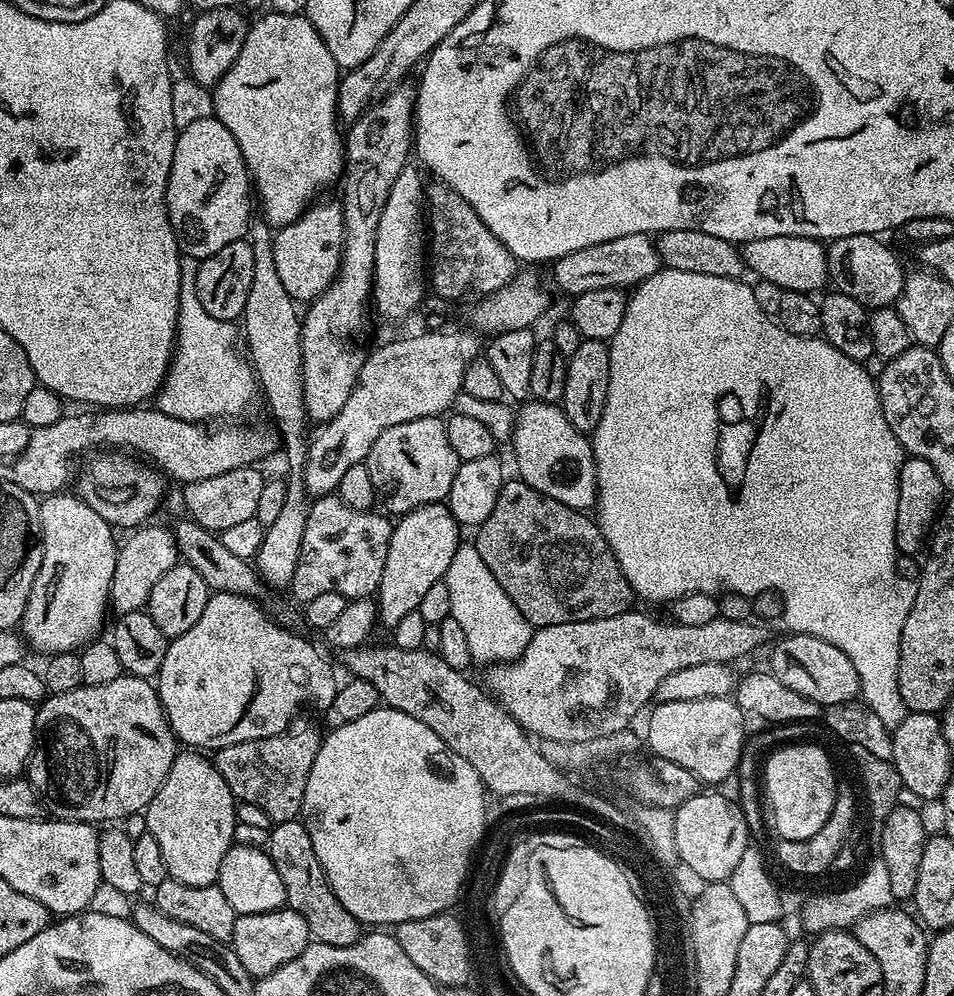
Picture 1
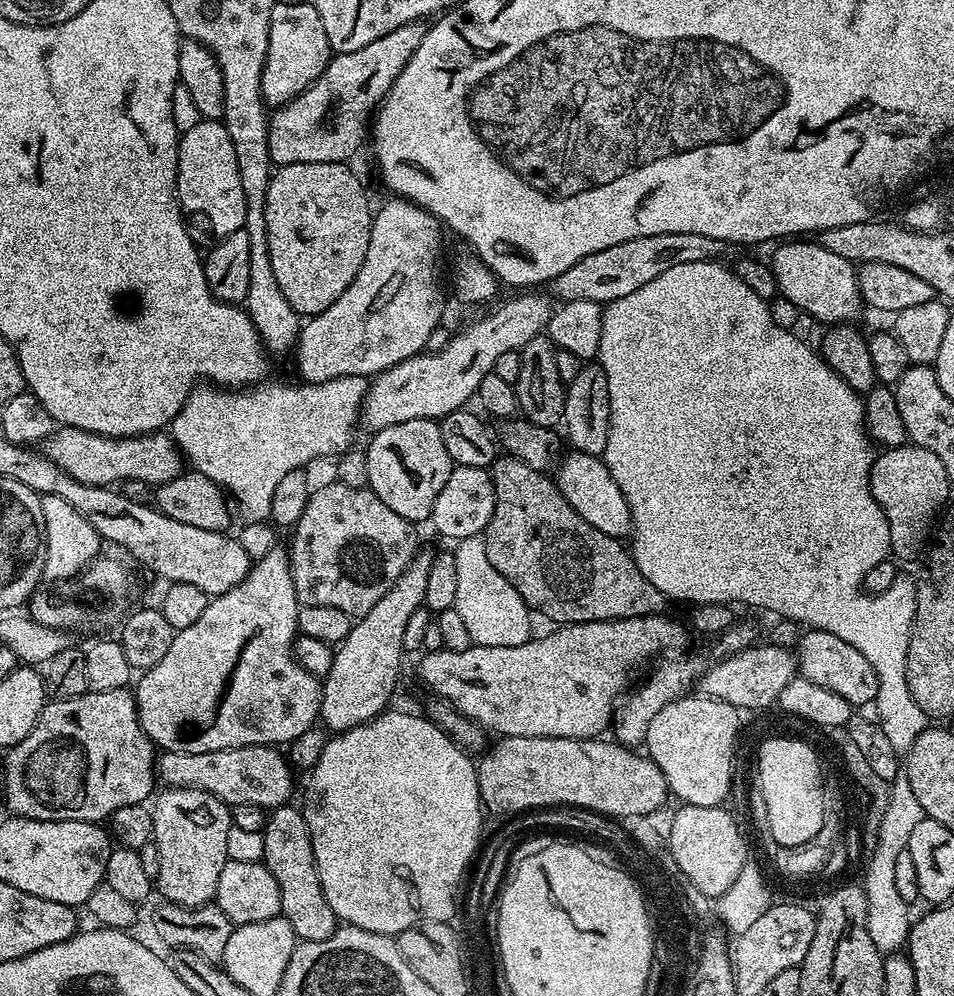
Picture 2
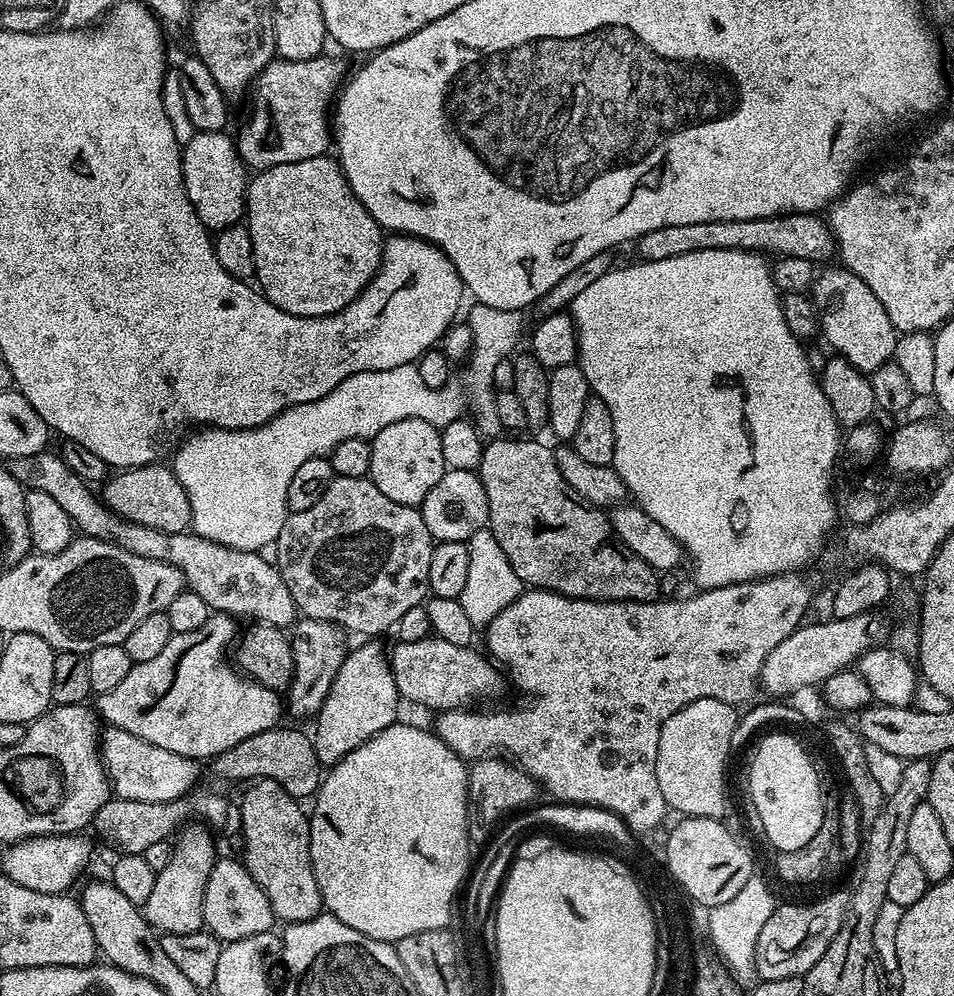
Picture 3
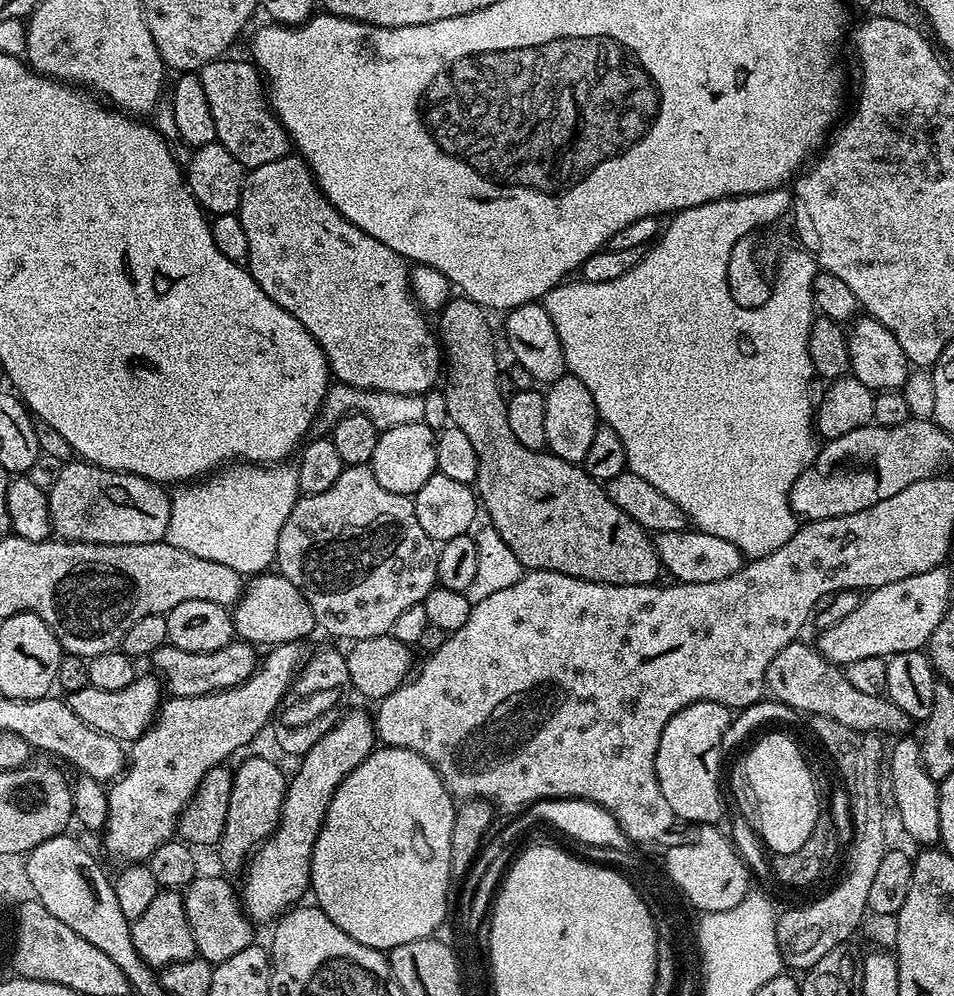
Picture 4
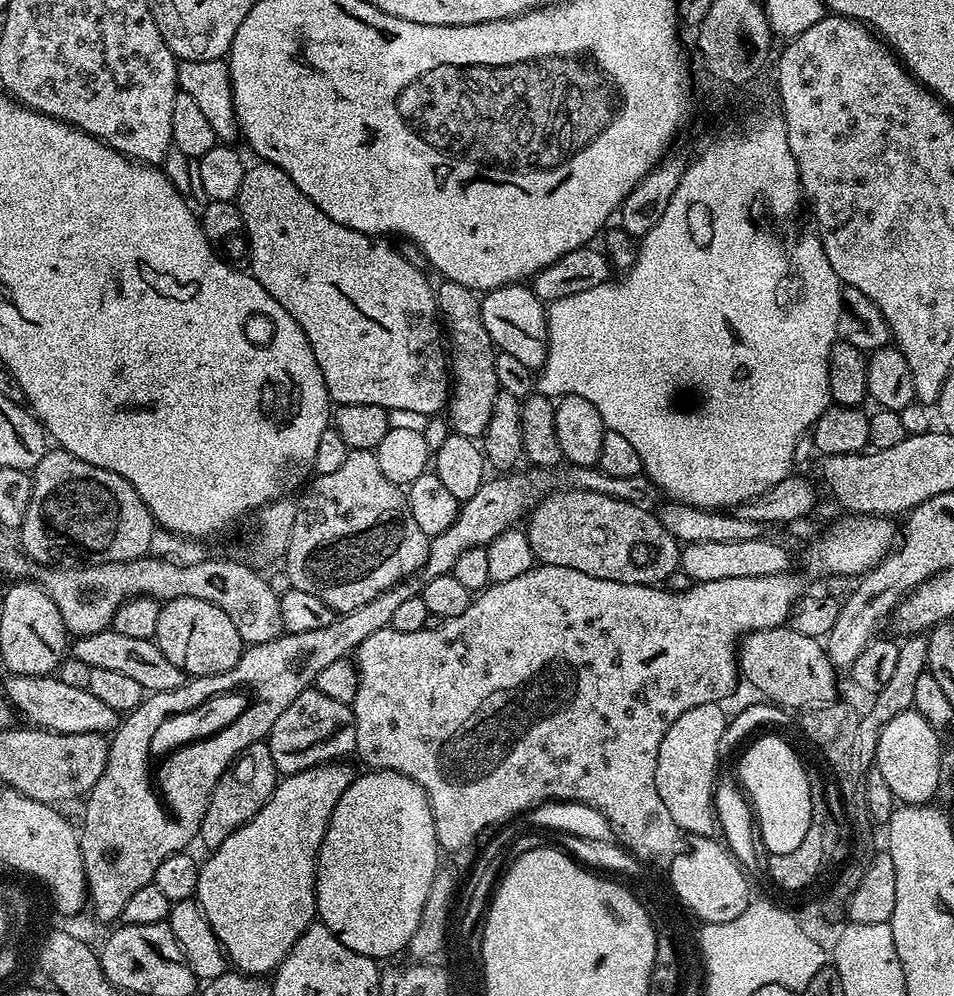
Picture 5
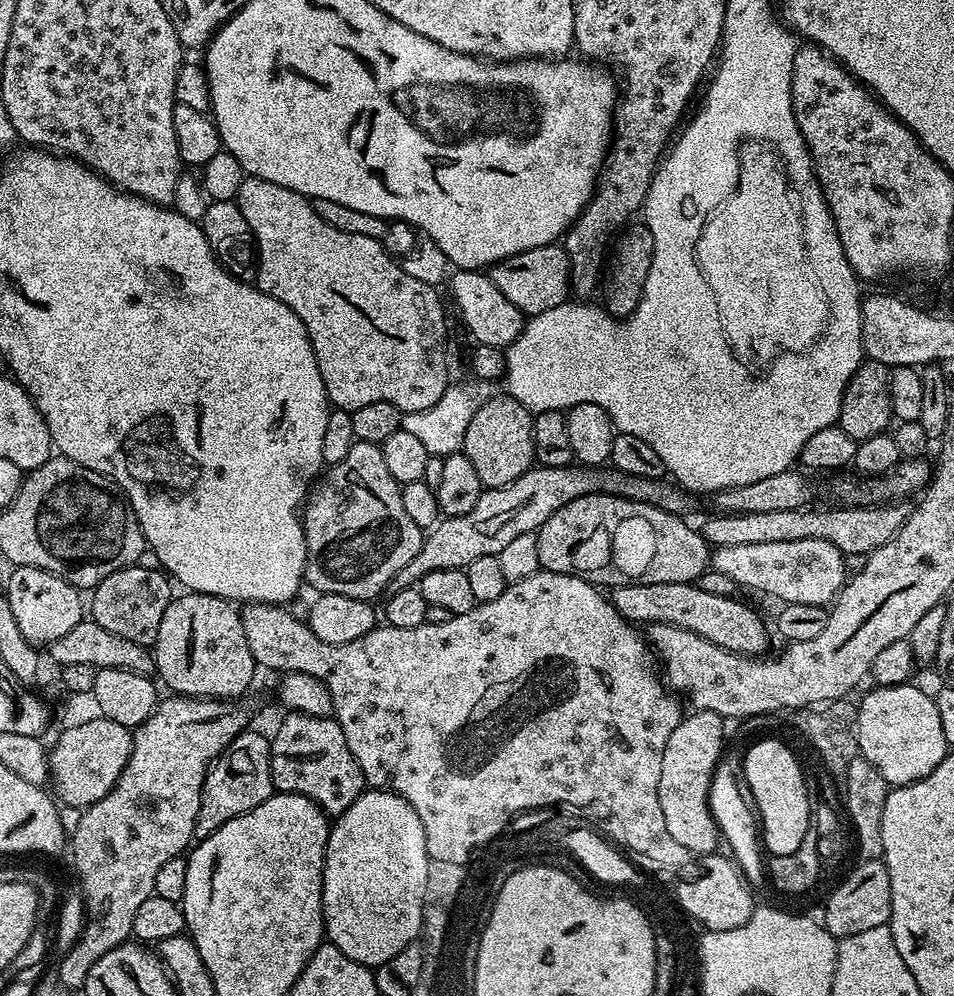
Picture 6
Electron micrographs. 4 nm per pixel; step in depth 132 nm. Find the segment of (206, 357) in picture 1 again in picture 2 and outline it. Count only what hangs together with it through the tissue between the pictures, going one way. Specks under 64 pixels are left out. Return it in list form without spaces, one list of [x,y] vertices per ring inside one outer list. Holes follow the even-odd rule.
[[[339,376],[333,380],[327,380],[321,384],[310,384],[307,382],[297,383],[297,388],[292,384],[268,384],[269,382],[261,382],[251,388],[243,390],[221,390],[216,386],[197,386],[186,398],[186,402],[182,406],[182,410],[175,418],[172,419],[170,425],[170,435],[176,441],[176,446],[180,450],[180,455],[195,471],[201,472],[206,478],[213,480],[215,484],[220,485],[225,493],[240,507],[240,512],[248,522],[264,522],[270,517],[270,502],[274,502],[274,489],[278,487],[278,482],[286,475],[290,474],[290,470],[295,468],[304,468],[308,466],[311,460],[316,460],[319,456],[332,456],[343,454],[349,451],[352,440],[352,431],[358,428],[360,419],[360,405],[364,395],[369,387],[369,381],[362,376]]]

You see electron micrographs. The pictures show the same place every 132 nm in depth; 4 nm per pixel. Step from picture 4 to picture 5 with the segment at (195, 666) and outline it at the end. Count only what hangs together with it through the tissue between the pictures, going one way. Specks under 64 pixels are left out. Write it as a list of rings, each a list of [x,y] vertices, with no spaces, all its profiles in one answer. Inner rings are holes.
[[[111,630],[81,636],[75,641],[76,645],[71,645],[70,655],[78,658],[78,662],[86,662],[86,666],[91,668],[101,668],[102,670],[115,670],[121,674],[127,674],[129,678],[138,681],[138,686],[144,688],[145,693],[165,692],[166,690],[178,690],[178,686],[186,683],[184,671],[156,645],[155,639],[143,640],[142,638],[129,638],[126,634],[118,634]]]

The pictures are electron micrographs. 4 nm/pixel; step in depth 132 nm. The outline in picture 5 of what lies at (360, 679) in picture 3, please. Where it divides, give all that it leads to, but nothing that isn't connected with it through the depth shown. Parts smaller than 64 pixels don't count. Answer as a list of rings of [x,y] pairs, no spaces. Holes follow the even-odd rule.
[[[333,762],[330,764],[319,764],[313,768],[302,770],[293,776],[284,776],[277,783],[275,790],[270,794],[270,798],[266,802],[266,806],[262,806],[262,810],[258,810],[258,814],[254,814],[254,818],[249,820],[247,824],[243,824],[240,828],[235,828],[231,834],[227,836],[217,848],[211,849],[208,861],[200,864],[200,877],[198,878],[198,886],[196,887],[195,901],[199,904],[200,909],[204,911],[206,922],[210,922],[210,926],[214,930],[214,934],[218,938],[221,948],[224,949],[225,956],[239,971],[249,975],[263,977],[265,974],[275,973],[280,964],[286,958],[286,954],[294,946],[294,942],[298,942],[298,938],[304,931],[310,927],[317,919],[316,915],[316,859],[320,853],[322,846],[322,838],[328,829],[328,823],[332,817],[334,806],[338,806],[338,798],[342,798],[342,794],[349,786],[352,785],[354,779],[354,771],[348,765],[348,762]]]

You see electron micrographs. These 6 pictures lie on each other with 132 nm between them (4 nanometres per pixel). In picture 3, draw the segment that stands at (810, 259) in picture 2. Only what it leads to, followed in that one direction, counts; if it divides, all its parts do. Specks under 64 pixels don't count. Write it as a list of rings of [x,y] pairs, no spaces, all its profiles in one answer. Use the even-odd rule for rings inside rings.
[[[843,266],[835,267],[828,268],[825,272],[823,269],[813,280],[810,289],[812,303],[815,304],[820,317],[822,336],[828,339],[829,346],[833,348],[831,351],[835,355],[844,357],[844,360],[853,364],[859,372],[870,374],[895,357],[898,333],[890,322],[890,314],[886,314],[886,306],[882,306],[882,302],[878,302],[874,290],[870,290],[870,286],[866,286],[866,282],[862,282],[862,278],[858,278],[858,274],[849,272]]]

